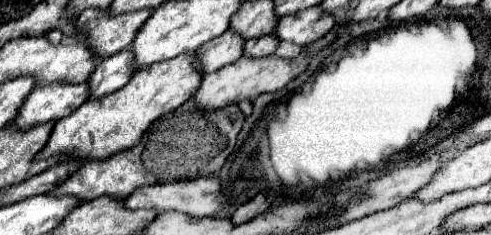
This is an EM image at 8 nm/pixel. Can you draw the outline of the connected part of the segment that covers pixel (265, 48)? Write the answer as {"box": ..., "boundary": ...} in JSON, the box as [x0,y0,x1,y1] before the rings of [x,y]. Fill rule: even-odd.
{"box":[243,33,279,57],"boundary":[[[269,33],[269,35],[257,37],[257,39],[249,39],[245,43],[245,53],[243,55],[247,55],[247,57],[267,57],[267,55],[275,53],[277,45],[279,45],[277,35]]]}

